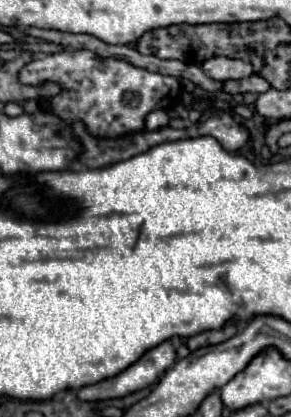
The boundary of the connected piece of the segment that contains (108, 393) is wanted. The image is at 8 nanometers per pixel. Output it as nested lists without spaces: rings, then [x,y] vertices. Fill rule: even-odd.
[[[165,341],[153,349],[149,349],[137,363],[133,363],[123,373],[105,379],[95,385],[81,387],[77,391],[77,397],[81,401],[105,401],[115,397],[125,397],[129,393],[135,393],[143,387],[149,387],[155,383],[167,369],[177,361],[175,349],[171,341]]]

